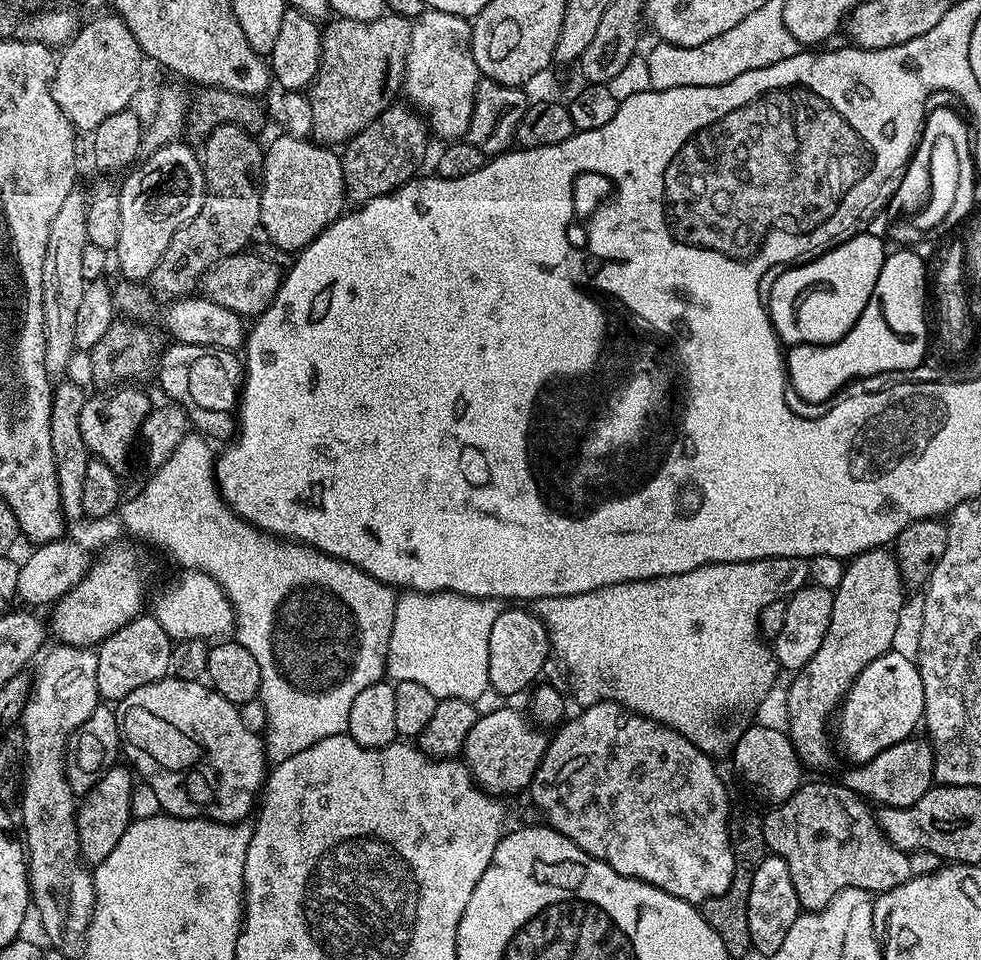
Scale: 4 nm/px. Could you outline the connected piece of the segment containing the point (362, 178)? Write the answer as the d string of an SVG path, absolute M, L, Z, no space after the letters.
M389 104L388 109L378 114L378 118L347 141L343 149L344 194L349 201L357 200L357 205L362 206L367 200L385 196L407 184L417 175L416 167L428 152L430 129L427 123L411 107L401 104Z

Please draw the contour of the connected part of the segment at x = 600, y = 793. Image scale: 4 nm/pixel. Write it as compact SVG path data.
M601 700L598 704L590 704L579 709L580 713L571 720L565 719L555 729L556 737L553 735L548 742L548 749L534 774L530 785L532 792L531 803L539 808L547 827L553 828L555 832L561 832L570 842L574 842L586 854L606 862L615 872L623 876L629 876L635 880L646 882L674 898L682 898L688 904L703 905L704 901L722 894L726 886L730 886L730 878L734 878L734 854L730 850L730 838L728 837L728 792L712 765L713 757L695 748L682 734L678 734L672 728L658 723L657 720L648 720L644 716L637 716L634 712L621 704L614 704L610 700Z

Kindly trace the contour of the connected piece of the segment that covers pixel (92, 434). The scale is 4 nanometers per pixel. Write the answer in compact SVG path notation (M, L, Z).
M116 386L111 390L104 390L101 396L89 395L82 406L82 438L86 442L89 453L95 459L106 462L106 466L117 470L128 460L132 452L132 444L137 443L140 427L144 419L152 411L153 401L148 401L148 396L140 386Z

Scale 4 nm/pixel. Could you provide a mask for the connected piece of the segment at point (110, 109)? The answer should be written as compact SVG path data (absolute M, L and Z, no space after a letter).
M100 14L83 25L76 35L63 45L56 61L56 76L52 80L52 93L72 127L80 134L91 134L96 128L110 118L110 114L118 114L129 107L128 104L136 96L140 88L140 60L142 53L134 34L126 26L121 16L115 14Z

